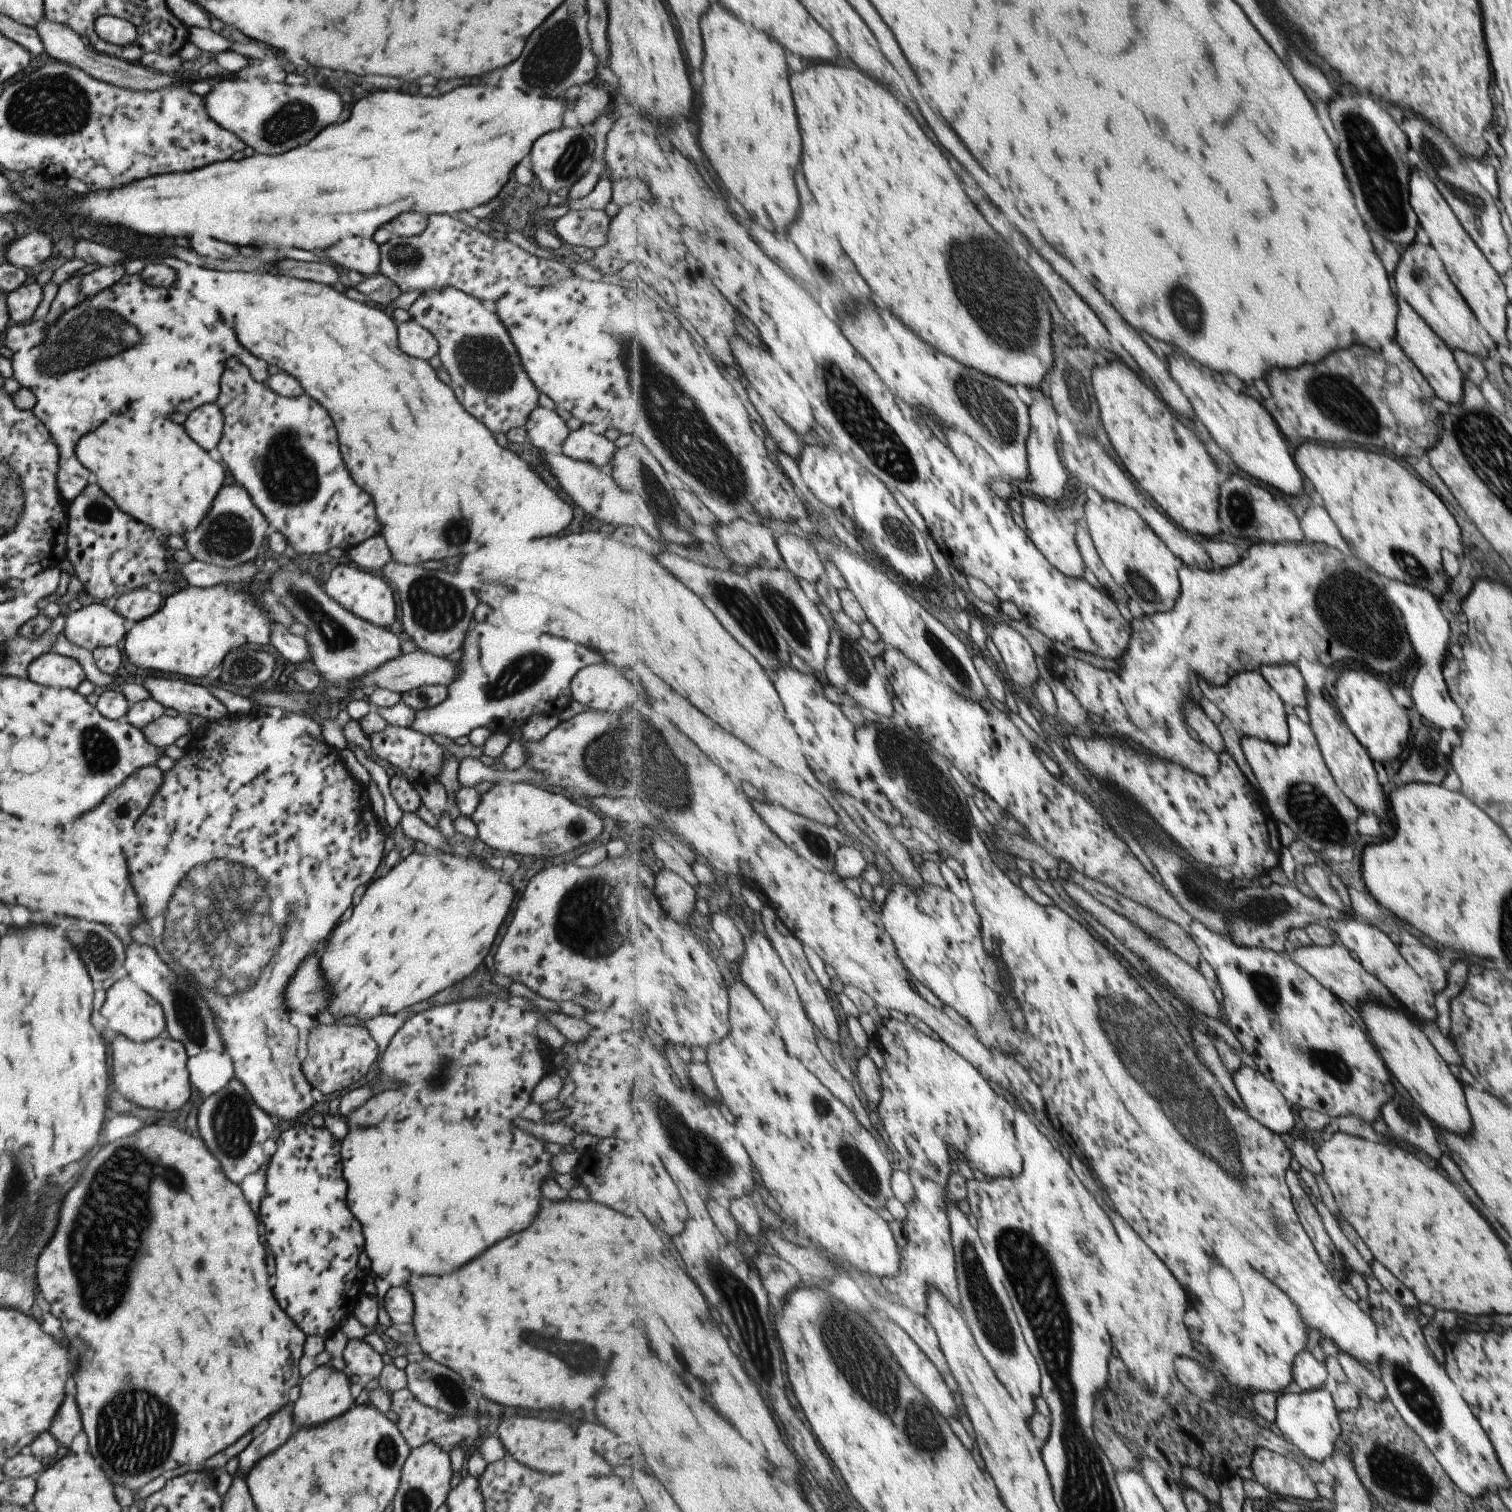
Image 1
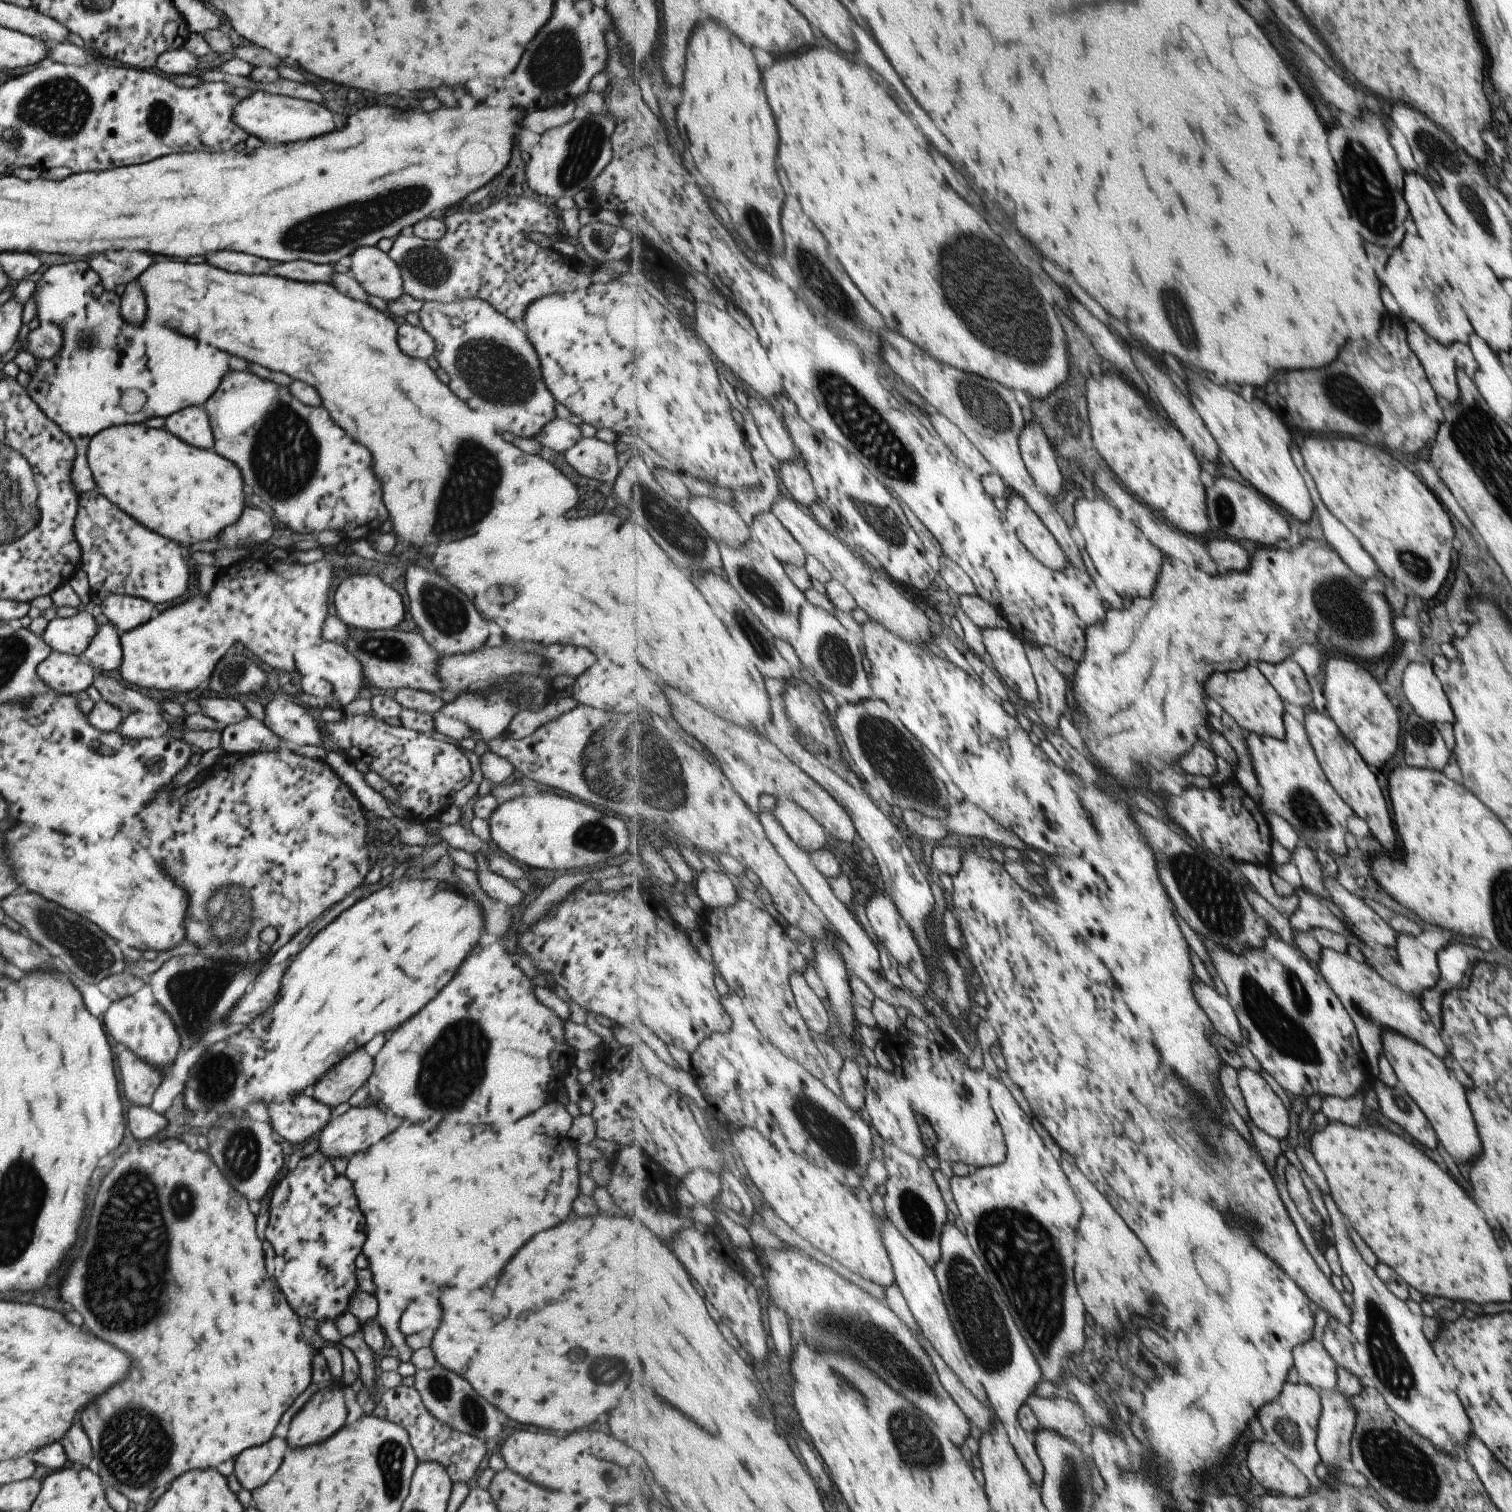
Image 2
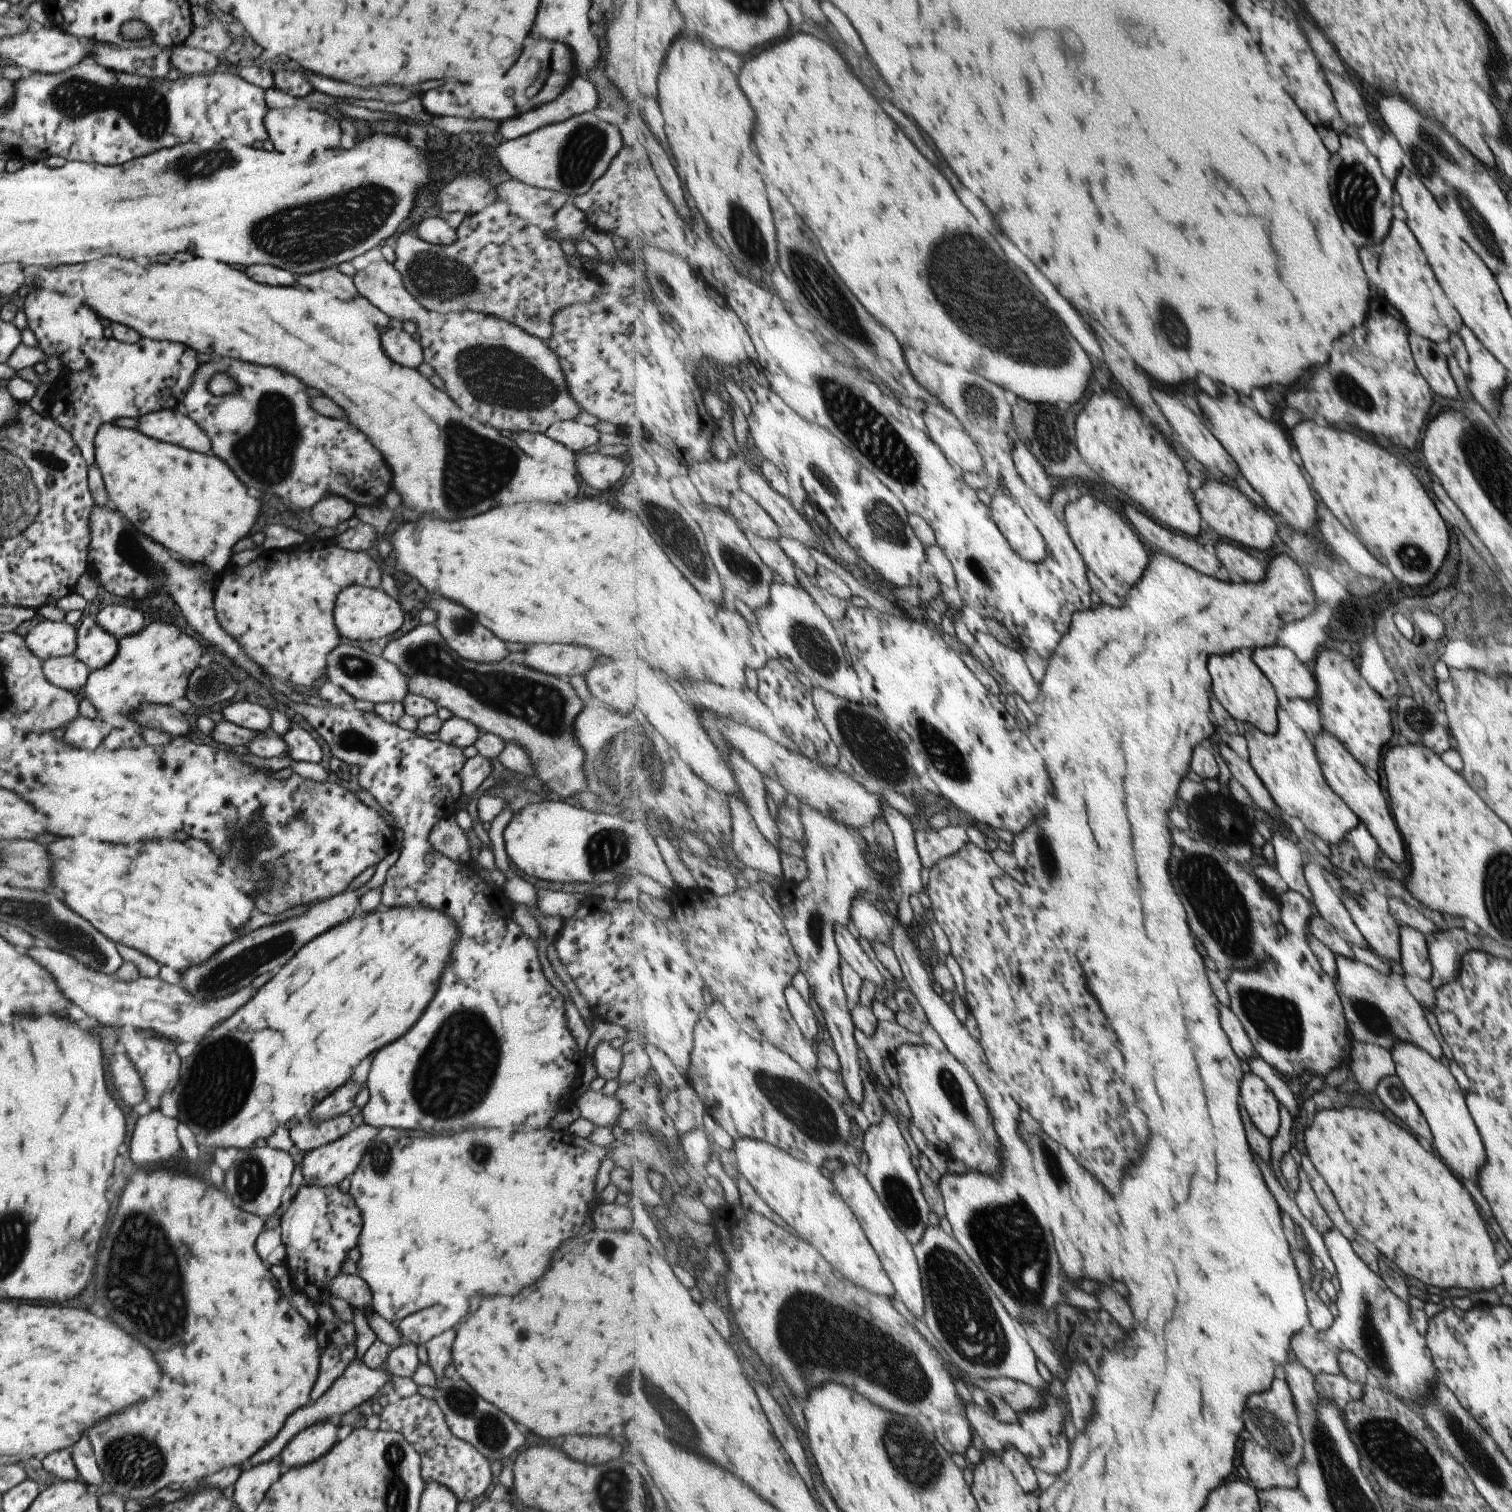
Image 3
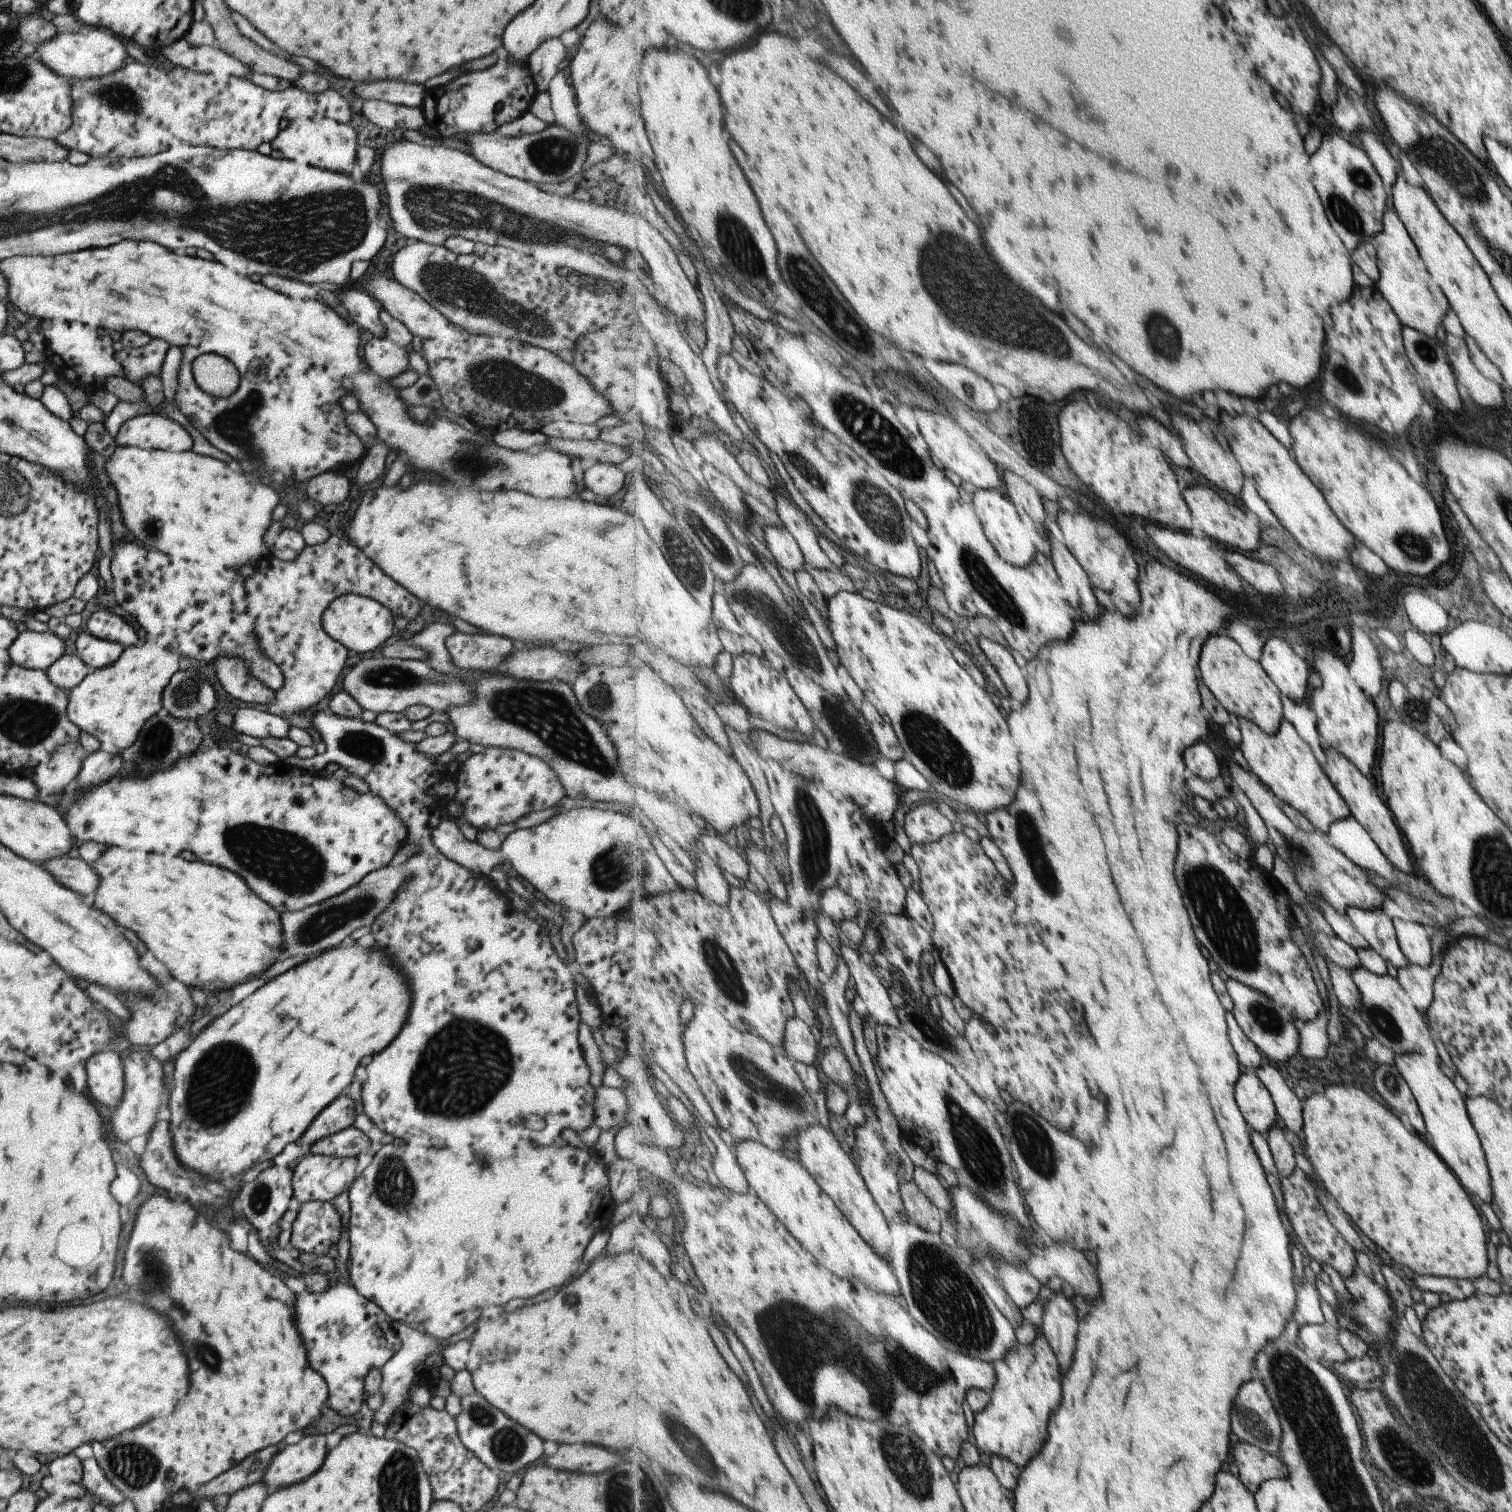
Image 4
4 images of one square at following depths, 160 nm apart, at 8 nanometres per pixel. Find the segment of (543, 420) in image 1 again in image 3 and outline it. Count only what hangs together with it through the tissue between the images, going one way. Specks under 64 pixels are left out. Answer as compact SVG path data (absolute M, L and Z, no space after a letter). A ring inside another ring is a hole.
M574 421L555 422L544 434L550 440L565 446L573 454L599 443L599 432L593 426Z

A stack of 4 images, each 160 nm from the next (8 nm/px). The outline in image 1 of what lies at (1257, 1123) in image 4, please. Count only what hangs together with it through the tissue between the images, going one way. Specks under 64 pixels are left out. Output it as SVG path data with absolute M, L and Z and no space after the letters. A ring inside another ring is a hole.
M1245 1064L1233 1077L1247 1111L1257 1122L1277 1134L1296 1133L1293 1108L1273 1082Z

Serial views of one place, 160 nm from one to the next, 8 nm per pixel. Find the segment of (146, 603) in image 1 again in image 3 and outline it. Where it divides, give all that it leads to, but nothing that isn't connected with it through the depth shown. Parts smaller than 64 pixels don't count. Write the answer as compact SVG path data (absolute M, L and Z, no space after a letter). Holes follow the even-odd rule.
M125 604L105 606L93 618L96 624L117 642L144 628L142 613Z

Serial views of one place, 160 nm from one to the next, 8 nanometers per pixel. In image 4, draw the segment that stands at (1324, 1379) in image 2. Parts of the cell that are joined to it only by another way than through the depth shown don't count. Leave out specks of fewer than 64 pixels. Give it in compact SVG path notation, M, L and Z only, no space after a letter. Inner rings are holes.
M1303 1324L1298 1330L1299 1342L1303 1351L1313 1358L1321 1358L1331 1363L1345 1363L1347 1352L1337 1342L1336 1332L1331 1327L1319 1324Z

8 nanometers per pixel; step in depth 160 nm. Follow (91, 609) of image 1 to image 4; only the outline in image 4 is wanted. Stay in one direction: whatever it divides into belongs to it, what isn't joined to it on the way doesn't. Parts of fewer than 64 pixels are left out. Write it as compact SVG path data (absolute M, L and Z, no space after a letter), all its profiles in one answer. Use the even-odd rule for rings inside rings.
M19 632L16 640L9 646L9 662L29 670L47 671L47 668L58 660L65 650L61 638L49 632Z

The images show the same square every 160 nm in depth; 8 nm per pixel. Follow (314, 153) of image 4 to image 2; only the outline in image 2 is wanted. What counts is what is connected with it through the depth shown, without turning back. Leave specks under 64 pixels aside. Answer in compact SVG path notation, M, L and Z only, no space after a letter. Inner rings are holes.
M254 91L250 97L247 96L238 100L234 106L234 111L231 111L231 120L248 135L261 140L263 144L265 144L265 140L273 142L273 144L297 142L297 140L325 134L325 132L335 128L333 114L325 106L299 98L270 94L265 91Z

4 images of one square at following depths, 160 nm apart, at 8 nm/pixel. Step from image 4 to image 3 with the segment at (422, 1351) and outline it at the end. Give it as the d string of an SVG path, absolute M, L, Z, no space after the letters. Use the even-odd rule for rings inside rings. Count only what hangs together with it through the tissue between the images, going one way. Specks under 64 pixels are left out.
M353 1358L353 1360L345 1366L345 1370L341 1372L341 1376L327 1388L327 1392L323 1392L313 1404L295 1410L295 1412L285 1420L285 1424L283 1424L283 1428L279 1430L279 1434L277 1434L267 1446L263 1446L263 1450L259 1450L255 1456L251 1456L251 1462L249 1462L249 1464L255 1466L255 1464L261 1464L261 1462L269 1462L269 1460L275 1458L275 1456L283 1450L283 1446L285 1446L299 1430L303 1430L305 1426L311 1426L311 1424L315 1424L315 1422L319 1422L319 1420L329 1421L329 1418L331 1418L331 1420L338 1420L343 1414L352 1409L356 1409L357 1406L371 1397L373 1398L376 1392L383 1392L383 1386L386 1383L391 1383L391 1378L393 1378L393 1374L389 1374L389 1370L387 1370L387 1372L388 1375L386 1376L382 1370L369 1370L361 1360Z

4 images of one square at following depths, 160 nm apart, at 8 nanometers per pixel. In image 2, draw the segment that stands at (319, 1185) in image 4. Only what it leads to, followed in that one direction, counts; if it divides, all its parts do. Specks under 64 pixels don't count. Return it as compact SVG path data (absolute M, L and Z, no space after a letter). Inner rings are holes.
M369 1101L358 1107L349 1109L338 1117L332 1117L319 1134L317 1151L321 1151L329 1160L333 1155L349 1158L359 1150L365 1150L367 1144L379 1140L387 1132L395 1130L401 1124L401 1118L389 1116L381 1106L369 1106Z

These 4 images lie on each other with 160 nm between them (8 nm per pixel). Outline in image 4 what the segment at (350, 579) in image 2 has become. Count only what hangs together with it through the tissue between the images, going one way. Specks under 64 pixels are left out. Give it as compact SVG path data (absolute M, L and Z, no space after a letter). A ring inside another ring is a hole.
M345 594L335 598L323 612L320 624L323 632L331 640L341 644L346 651L352 650L359 654L365 654L365 652L371 654L390 636L395 636L391 612L387 612L387 608L379 605L379 602L357 594Z

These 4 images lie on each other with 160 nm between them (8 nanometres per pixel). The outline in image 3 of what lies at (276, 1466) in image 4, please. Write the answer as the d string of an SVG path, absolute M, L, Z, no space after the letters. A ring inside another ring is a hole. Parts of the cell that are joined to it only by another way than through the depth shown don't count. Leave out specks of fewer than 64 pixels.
M333 1420L335 1420L335 1426L333 1426L329 1421L315 1422L311 1428L303 1428L303 1430L299 1430L299 1432L291 1438L291 1442L287 1442L285 1448L281 1450L281 1454L279 1454L281 1462L283 1462L285 1466L301 1466L301 1464L313 1462L315 1458L323 1456L323 1454L325 1454L325 1452L335 1444L335 1438L337 1438L338 1420Z

